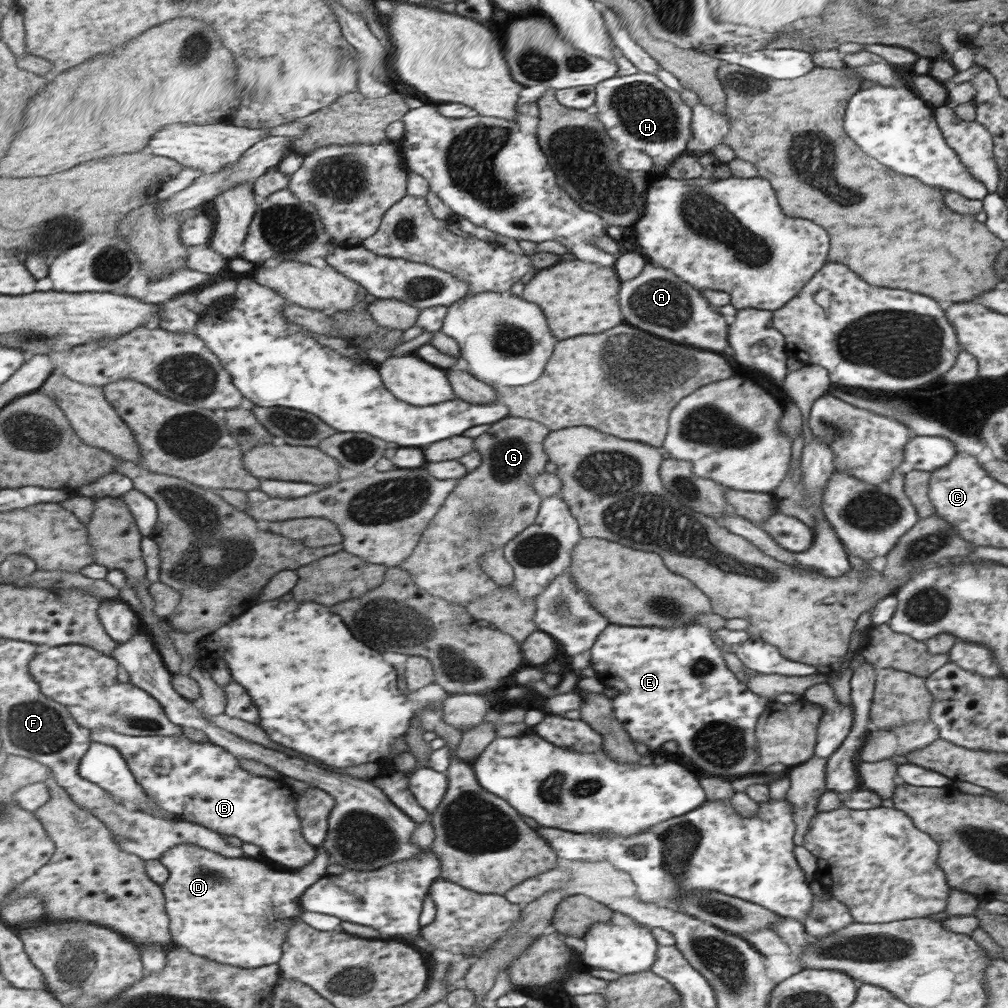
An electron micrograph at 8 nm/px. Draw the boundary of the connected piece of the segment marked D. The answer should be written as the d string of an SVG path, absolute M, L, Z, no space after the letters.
M199 845L175 846L160 861L170 871L170 878L163 888L176 946L226 965L250 969L280 962L284 956L284 944L289 930L295 924L304 922L300 898L311 884L316 884L323 876L327 876L327 866L332 862L331 852L319 846L317 858L311 864L287 872L269 861L247 856L229 858L228 855L217 854L216 851Z

